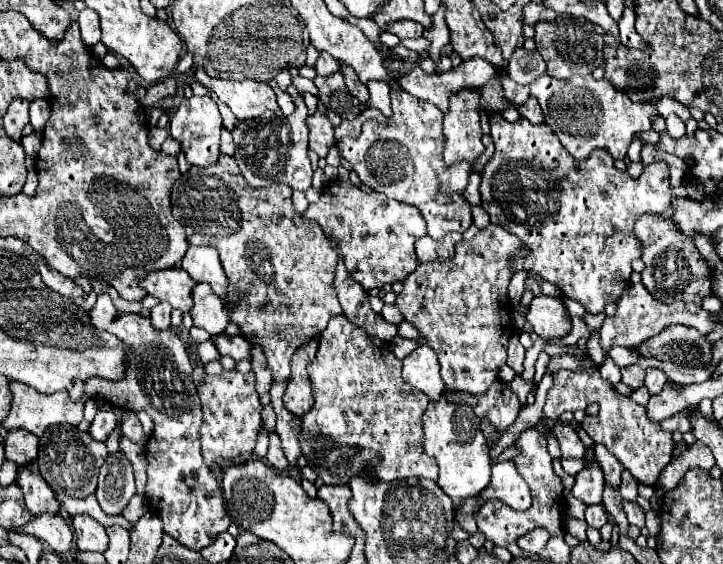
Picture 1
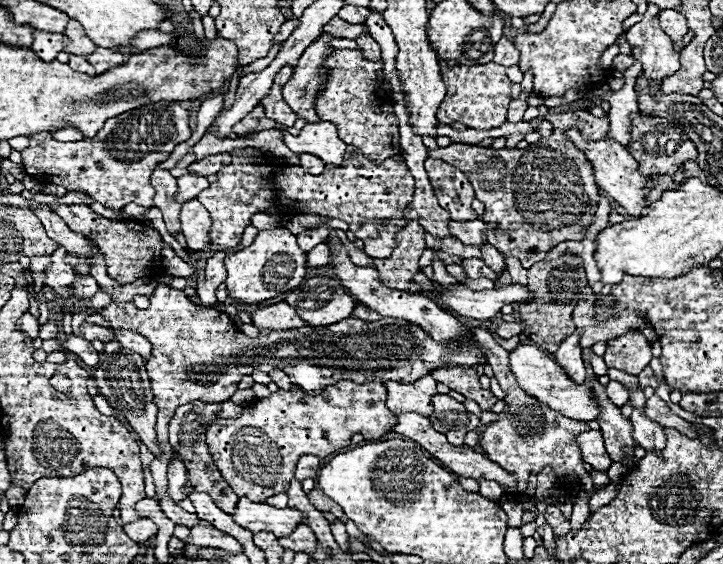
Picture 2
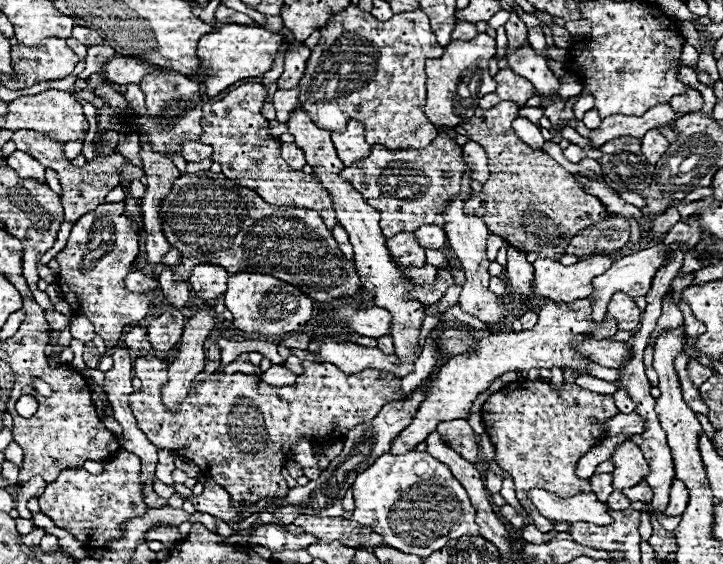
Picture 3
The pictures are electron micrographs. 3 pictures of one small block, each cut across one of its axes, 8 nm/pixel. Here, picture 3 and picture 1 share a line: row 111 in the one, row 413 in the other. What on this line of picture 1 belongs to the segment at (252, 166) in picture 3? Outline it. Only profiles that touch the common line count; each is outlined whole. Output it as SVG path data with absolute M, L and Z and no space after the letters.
M224 370L218 376L206 376L198 388L202 400L204 422L200 428L202 456L210 468L226 466L242 456L250 456L254 450L256 434L262 430L262 404L258 400L254 378L240 374L238 370Z

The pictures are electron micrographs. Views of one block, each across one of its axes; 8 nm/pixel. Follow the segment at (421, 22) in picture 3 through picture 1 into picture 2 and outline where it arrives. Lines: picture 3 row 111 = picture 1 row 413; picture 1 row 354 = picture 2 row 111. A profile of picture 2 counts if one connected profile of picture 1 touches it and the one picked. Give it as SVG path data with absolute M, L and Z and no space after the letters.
M332 50L330 56L326 56L326 84L322 88L322 92L318 92L316 96L316 112L320 116L320 120L326 122L334 122L338 124L338 134L342 140L346 140L346 144L356 146L368 160L382 164L386 158L400 154L400 132L398 132L398 118L394 116L394 110L390 108L390 96L388 92L380 92L384 84L384 72L382 72L382 60L380 62L372 62L366 60L362 56L360 50Z

